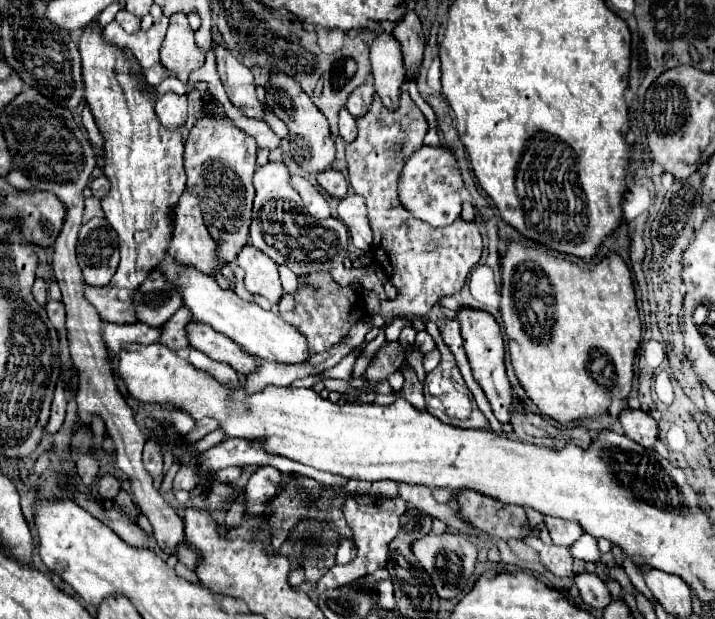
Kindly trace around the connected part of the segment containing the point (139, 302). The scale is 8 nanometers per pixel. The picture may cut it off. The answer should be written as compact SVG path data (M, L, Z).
M156 270L134 292L136 318L148 326L162 326L182 306L180 294Z

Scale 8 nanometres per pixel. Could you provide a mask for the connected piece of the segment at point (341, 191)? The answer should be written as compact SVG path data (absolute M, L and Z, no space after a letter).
M326 170L322 174L316 176L318 184L332 196L332 198L338 198L342 200L346 196L346 190L348 190L348 182L344 180L344 176L336 170Z

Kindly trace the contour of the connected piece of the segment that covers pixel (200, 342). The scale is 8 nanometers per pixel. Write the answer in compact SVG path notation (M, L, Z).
M188 322L186 334L188 334L190 348L204 352L212 360L230 364L242 376L248 376L258 368L258 362L248 352L236 346L236 342L232 342L228 336L212 330L208 324Z

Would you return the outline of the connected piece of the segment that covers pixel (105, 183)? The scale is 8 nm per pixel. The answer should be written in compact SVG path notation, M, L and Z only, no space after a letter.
M98 176L94 182L92 182L92 194L96 196L96 198L104 198L104 196L108 196L108 192L110 192L110 180L106 178L106 176Z

